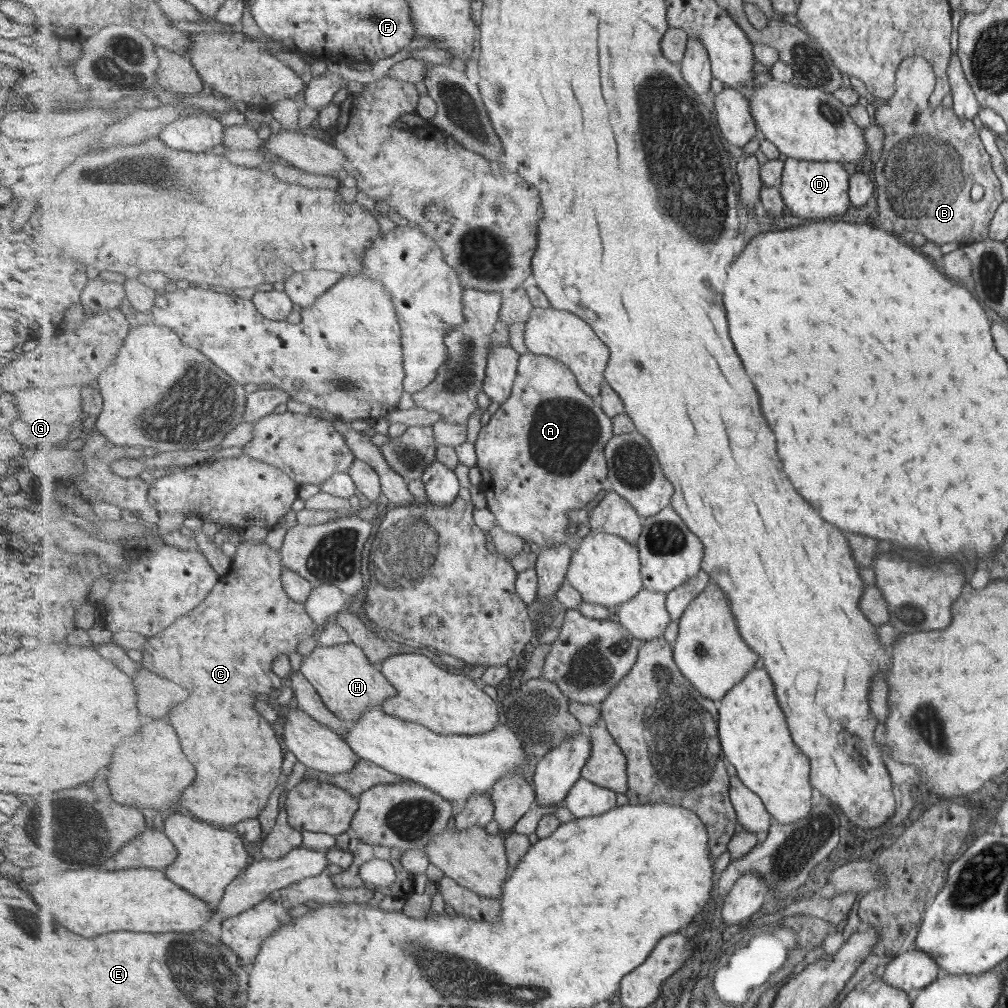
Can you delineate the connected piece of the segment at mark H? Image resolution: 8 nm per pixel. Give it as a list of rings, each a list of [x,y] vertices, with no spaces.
[[[351,642],[330,647],[315,647],[313,653],[303,658],[299,671],[316,688],[333,714],[353,724],[359,721],[365,712],[381,708],[385,700],[397,695],[397,688],[381,670],[373,668],[363,650]]]

